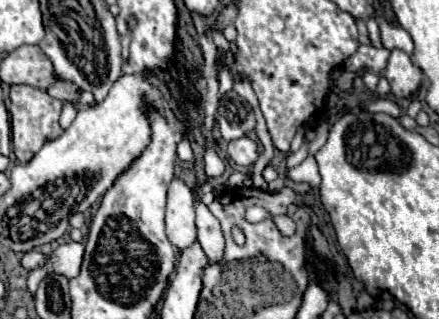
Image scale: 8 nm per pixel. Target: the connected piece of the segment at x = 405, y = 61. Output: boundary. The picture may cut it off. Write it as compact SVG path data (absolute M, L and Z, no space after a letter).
M399 49L391 51L391 57L387 63L387 69L383 71L383 77L389 81L391 93L397 99L411 97L419 89L421 79L423 79L421 69L413 67L411 57Z

